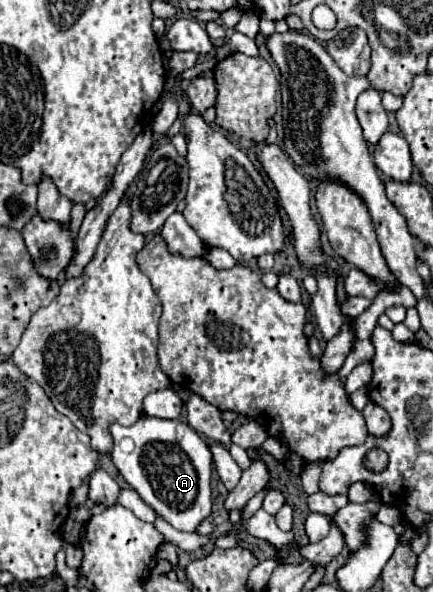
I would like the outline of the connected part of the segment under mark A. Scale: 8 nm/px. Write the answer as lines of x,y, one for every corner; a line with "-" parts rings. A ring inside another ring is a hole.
148,415
140,417
130,427
114,423
110,431
114,437
112,461
126,483
136,489
164,521
180,531
194,531
212,511
212,453
206,441
190,425
178,419
170,421

